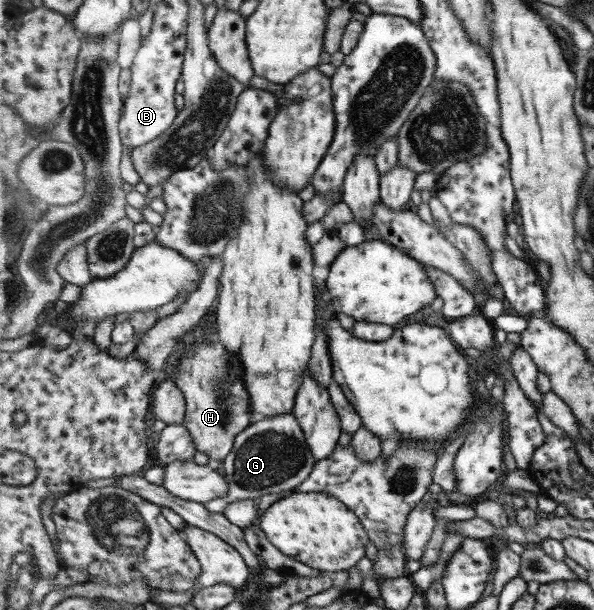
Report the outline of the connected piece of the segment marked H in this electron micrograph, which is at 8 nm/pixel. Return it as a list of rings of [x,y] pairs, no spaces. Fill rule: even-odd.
[[[200,331],[195,352],[183,360],[181,370],[174,378],[178,388],[185,393],[187,413],[184,424],[191,432],[197,450],[220,462],[233,450],[237,436],[250,426],[250,399],[236,400],[236,396],[230,394],[230,386],[242,378],[243,368],[221,340],[206,342]]]

